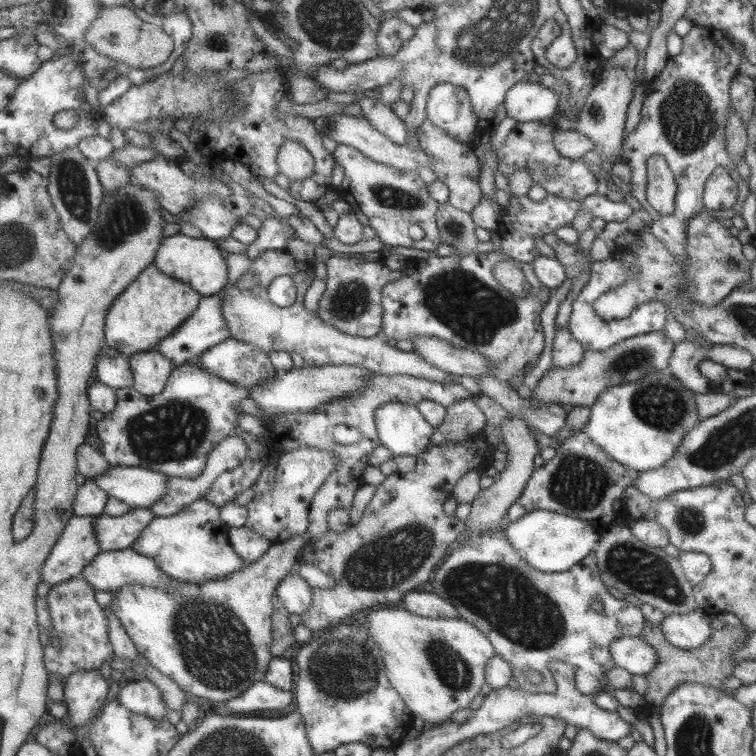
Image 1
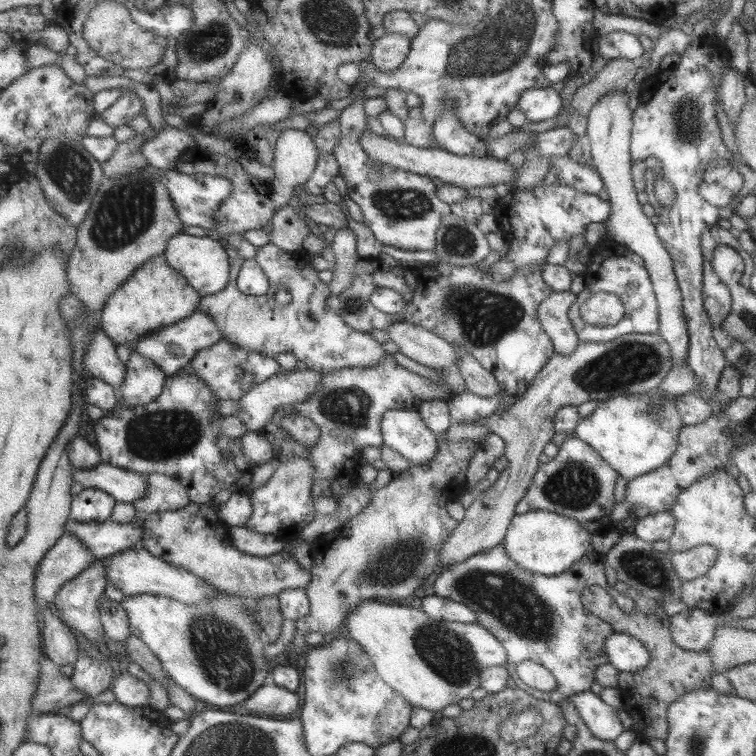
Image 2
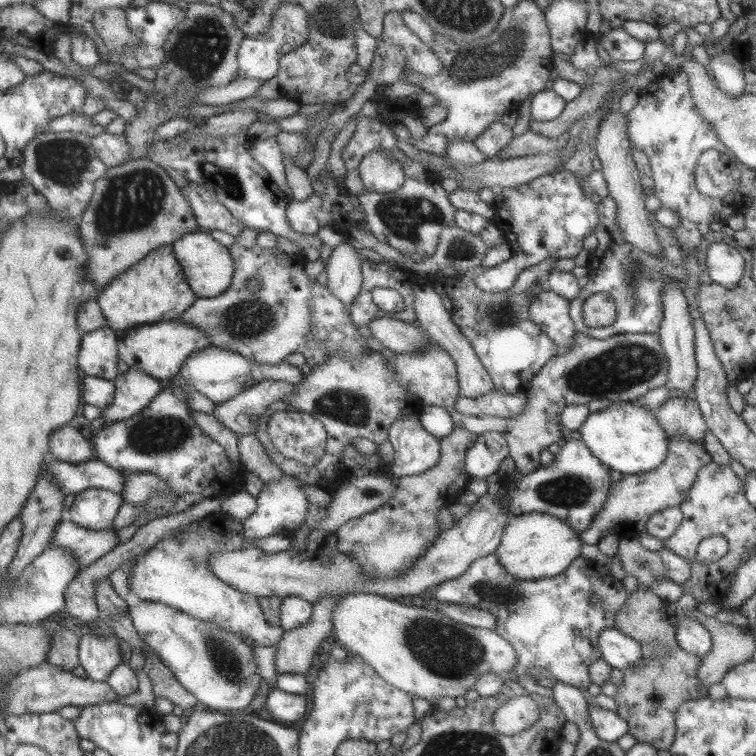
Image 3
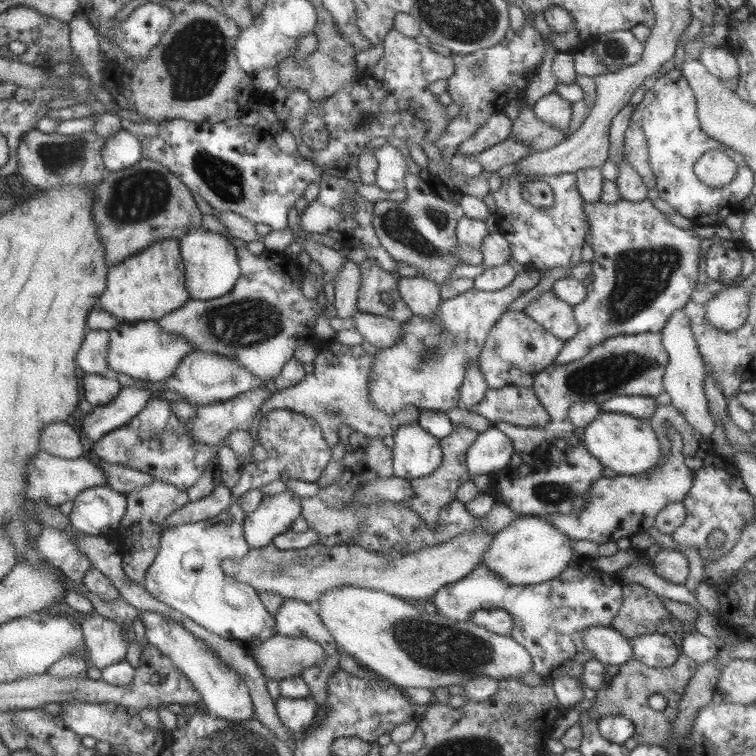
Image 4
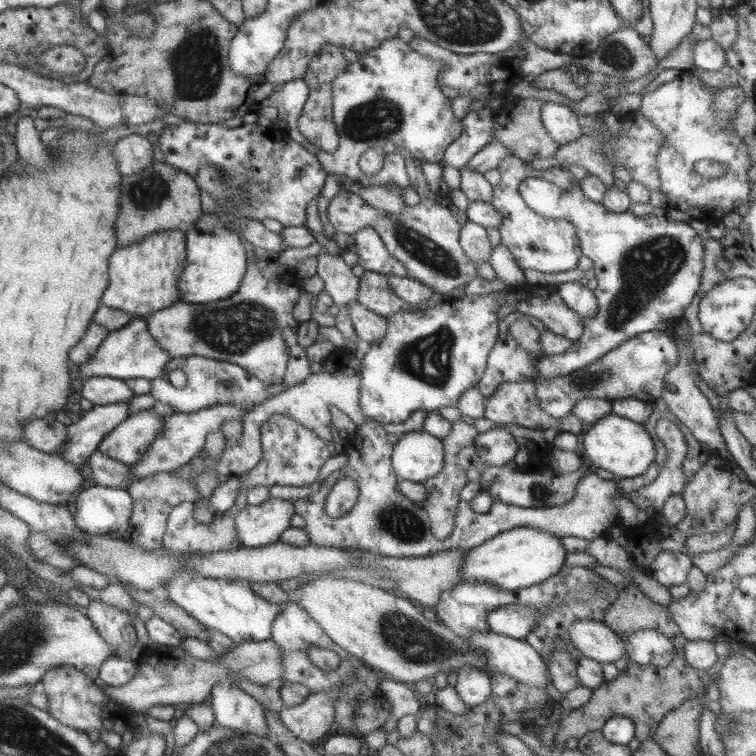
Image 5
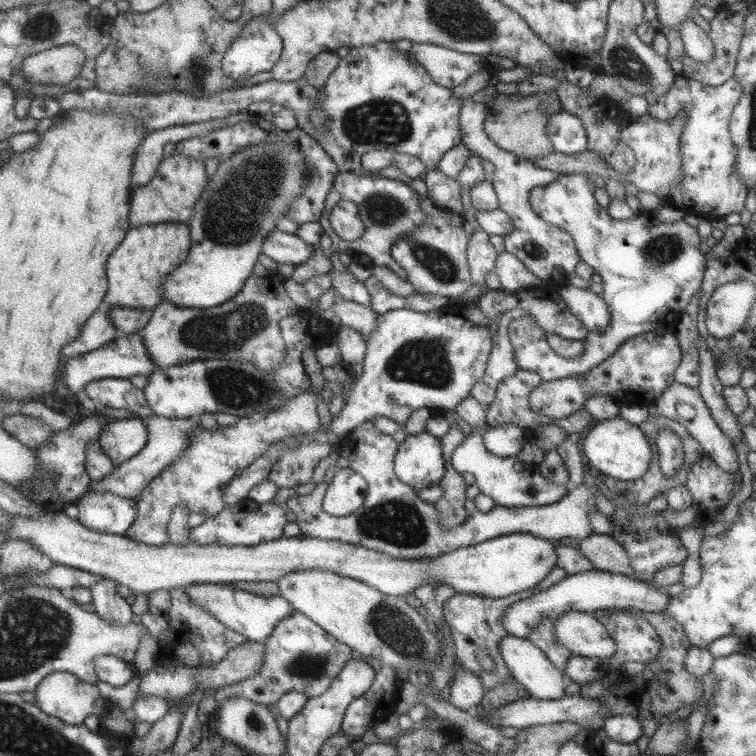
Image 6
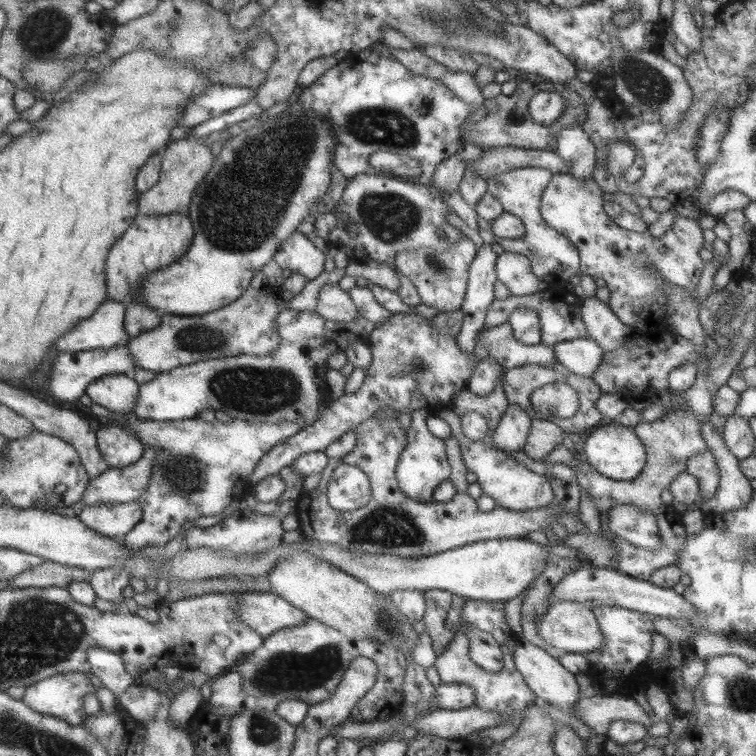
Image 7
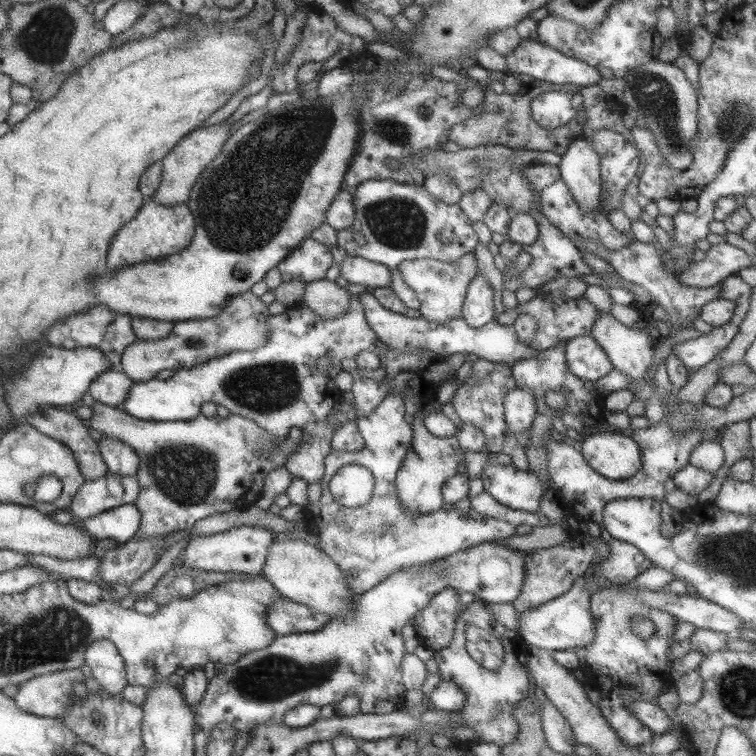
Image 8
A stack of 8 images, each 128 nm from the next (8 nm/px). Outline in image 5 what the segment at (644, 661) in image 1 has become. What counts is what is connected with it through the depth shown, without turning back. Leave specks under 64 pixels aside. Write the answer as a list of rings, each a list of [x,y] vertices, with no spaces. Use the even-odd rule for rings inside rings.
[[[576,620],[569,627],[567,638],[580,657],[591,658],[601,664],[625,658],[625,648],[619,635],[603,621]]]

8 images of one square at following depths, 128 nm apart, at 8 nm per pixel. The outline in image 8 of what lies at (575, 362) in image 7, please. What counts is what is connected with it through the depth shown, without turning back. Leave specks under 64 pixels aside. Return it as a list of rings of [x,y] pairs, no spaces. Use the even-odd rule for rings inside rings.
[[[590,335],[567,339],[564,359],[569,372],[586,381],[596,381],[613,368],[603,349]]]

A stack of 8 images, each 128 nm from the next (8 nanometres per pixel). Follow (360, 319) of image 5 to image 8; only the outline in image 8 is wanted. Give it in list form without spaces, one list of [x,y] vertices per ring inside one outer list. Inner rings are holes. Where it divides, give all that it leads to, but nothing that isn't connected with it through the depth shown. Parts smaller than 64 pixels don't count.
[[[327,279],[304,283],[301,303],[318,316],[341,318],[349,309],[350,293]]]

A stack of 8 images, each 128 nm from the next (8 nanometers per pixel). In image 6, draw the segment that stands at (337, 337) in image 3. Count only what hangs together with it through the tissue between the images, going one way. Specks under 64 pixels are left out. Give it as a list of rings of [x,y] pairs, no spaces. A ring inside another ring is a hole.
[[[266,270],[262,276],[251,273],[233,298],[211,308],[181,308],[162,301],[152,309],[149,320],[139,331],[150,360],[156,364],[156,368],[165,368],[195,359],[244,360],[261,371],[274,370],[283,362],[286,355],[279,321],[299,310],[285,293],[283,284],[286,279],[276,271]]]

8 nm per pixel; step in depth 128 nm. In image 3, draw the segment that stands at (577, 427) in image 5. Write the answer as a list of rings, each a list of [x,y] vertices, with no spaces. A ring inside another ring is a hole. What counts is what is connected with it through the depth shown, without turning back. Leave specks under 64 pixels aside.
[[[491,389],[477,398],[467,398],[459,395],[454,402],[454,411],[465,416],[496,416],[511,418],[522,411],[526,401],[524,392],[507,394]]]

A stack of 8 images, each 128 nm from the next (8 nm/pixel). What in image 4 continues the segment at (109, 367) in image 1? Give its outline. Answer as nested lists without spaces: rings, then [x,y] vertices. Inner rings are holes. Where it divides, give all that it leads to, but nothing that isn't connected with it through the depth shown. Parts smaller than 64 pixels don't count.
[[[88,330],[74,354],[75,364],[81,374],[110,375],[107,362],[108,330]]]

